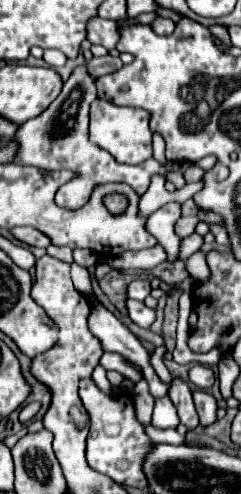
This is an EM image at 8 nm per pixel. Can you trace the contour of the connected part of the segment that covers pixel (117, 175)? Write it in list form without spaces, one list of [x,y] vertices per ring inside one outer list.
[[[87,64],[77,66],[71,72],[69,80],[65,82],[61,94],[43,112],[43,116],[27,120],[25,124],[19,126],[19,132],[17,132],[17,140],[19,140],[17,162],[37,166],[43,170],[67,168],[67,170],[75,170],[79,174],[77,178],[73,178],[71,182],[67,182],[63,186],[63,196],[55,196],[55,202],[61,208],[73,208],[73,210],[81,208],[83,204],[87,204],[87,200],[91,196],[91,188],[95,184],[105,184],[105,182],[125,182],[131,188],[135,188],[135,192],[139,196],[143,196],[149,188],[151,176],[159,174],[159,176],[167,178],[167,174],[173,170],[171,162],[161,164],[155,158],[149,158],[137,166],[119,164],[113,160],[113,156],[109,152],[105,152],[99,146],[95,146],[93,142],[89,142],[89,106],[95,98],[97,98],[95,78],[87,72]]]

